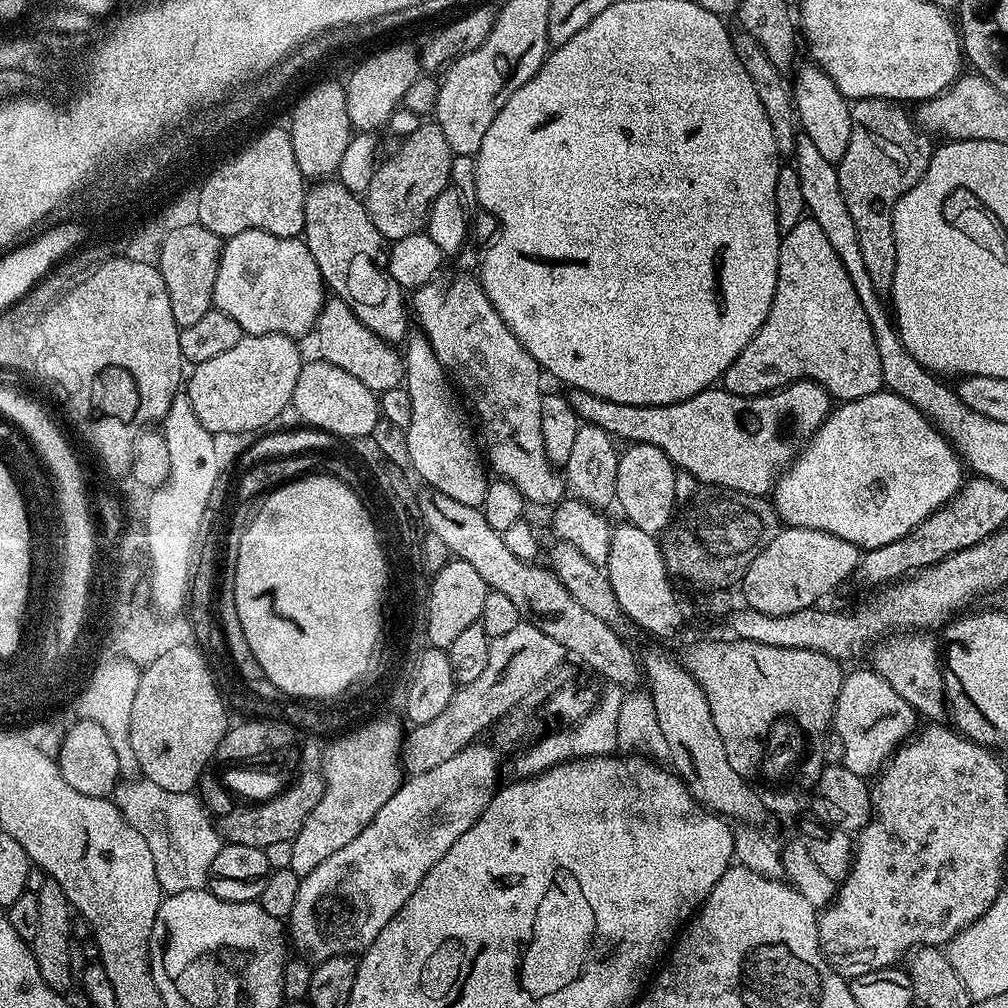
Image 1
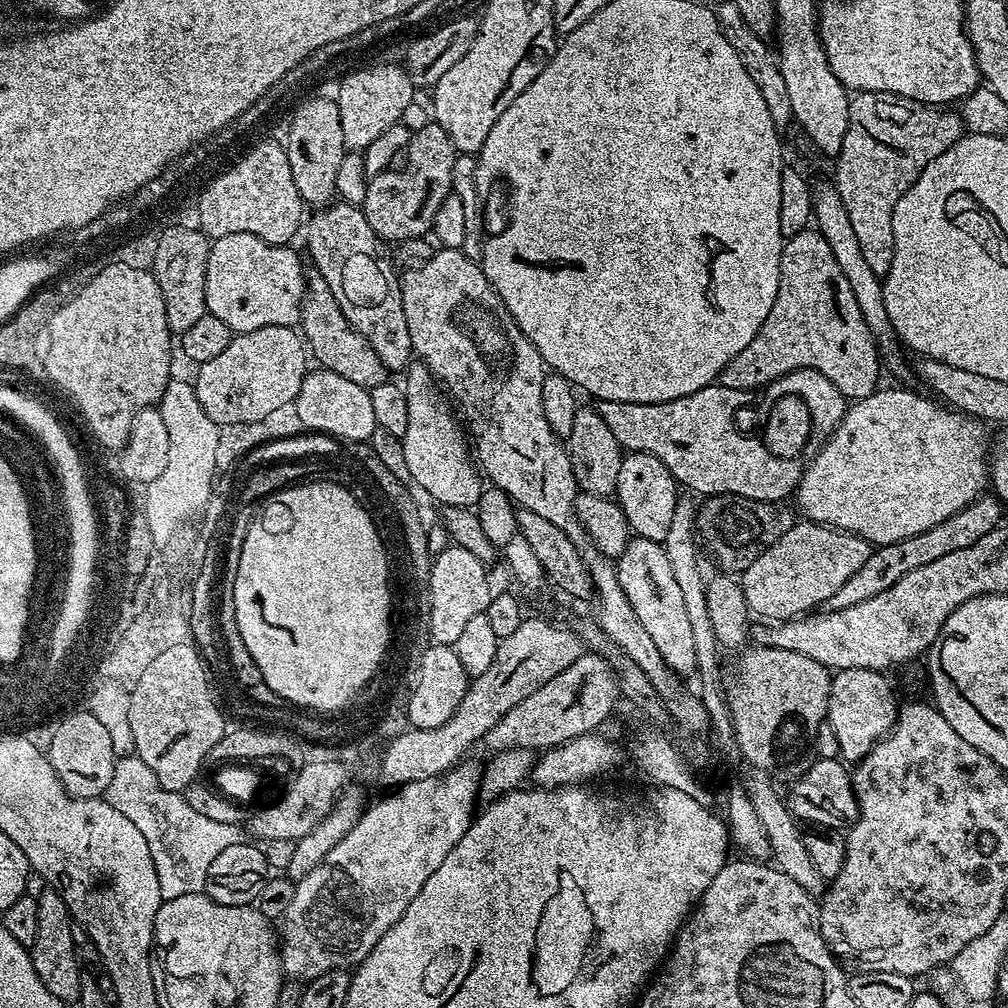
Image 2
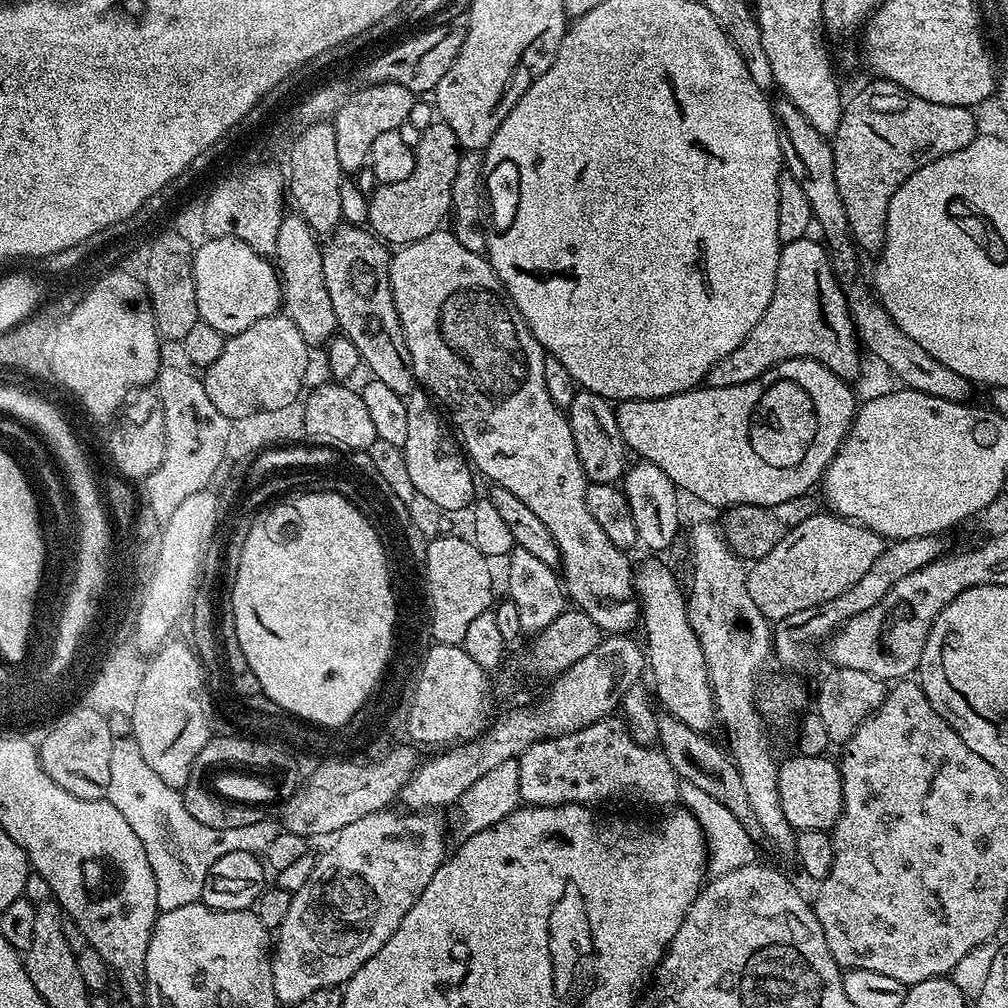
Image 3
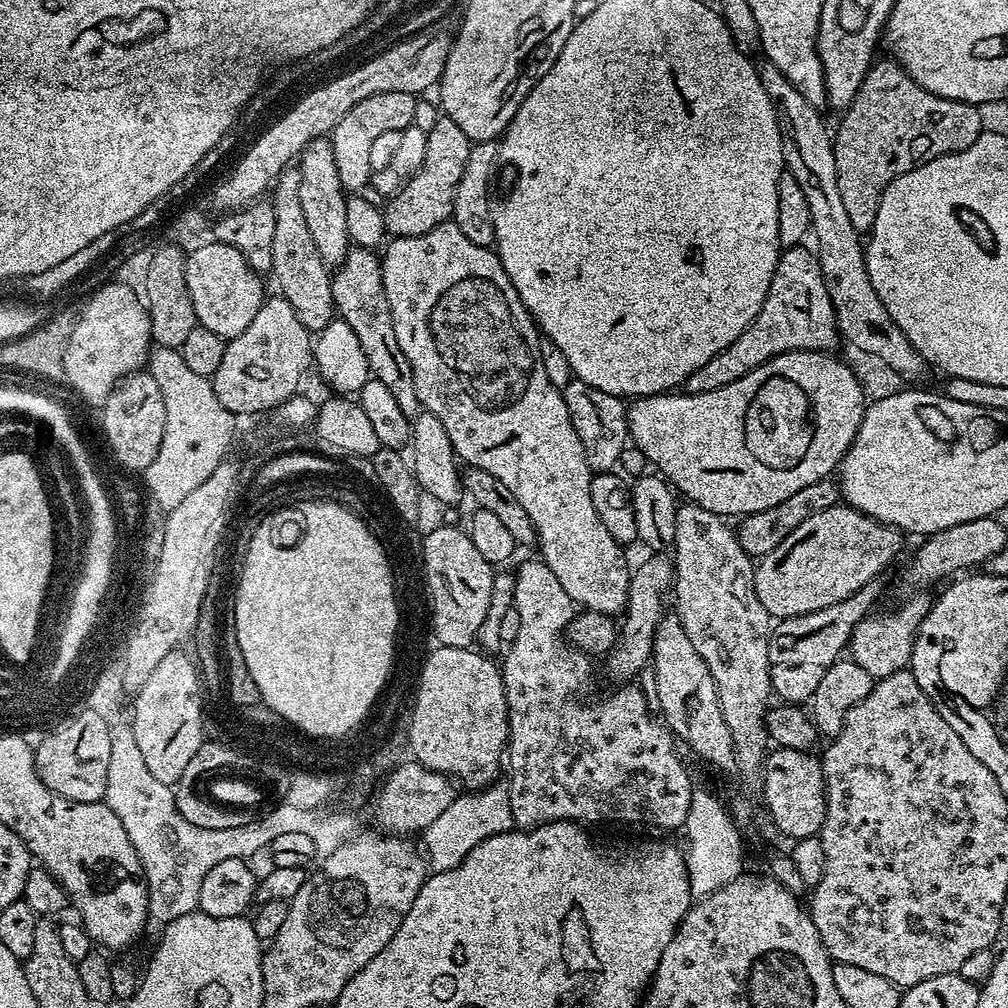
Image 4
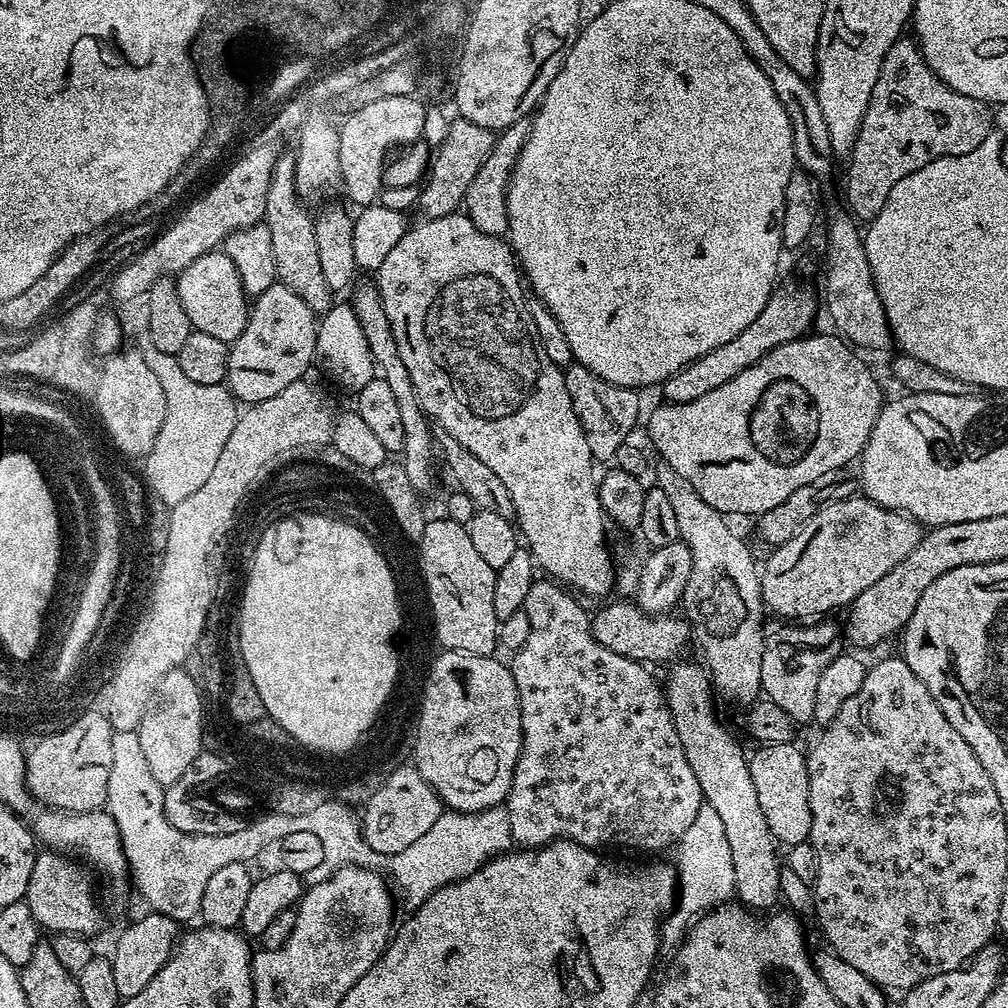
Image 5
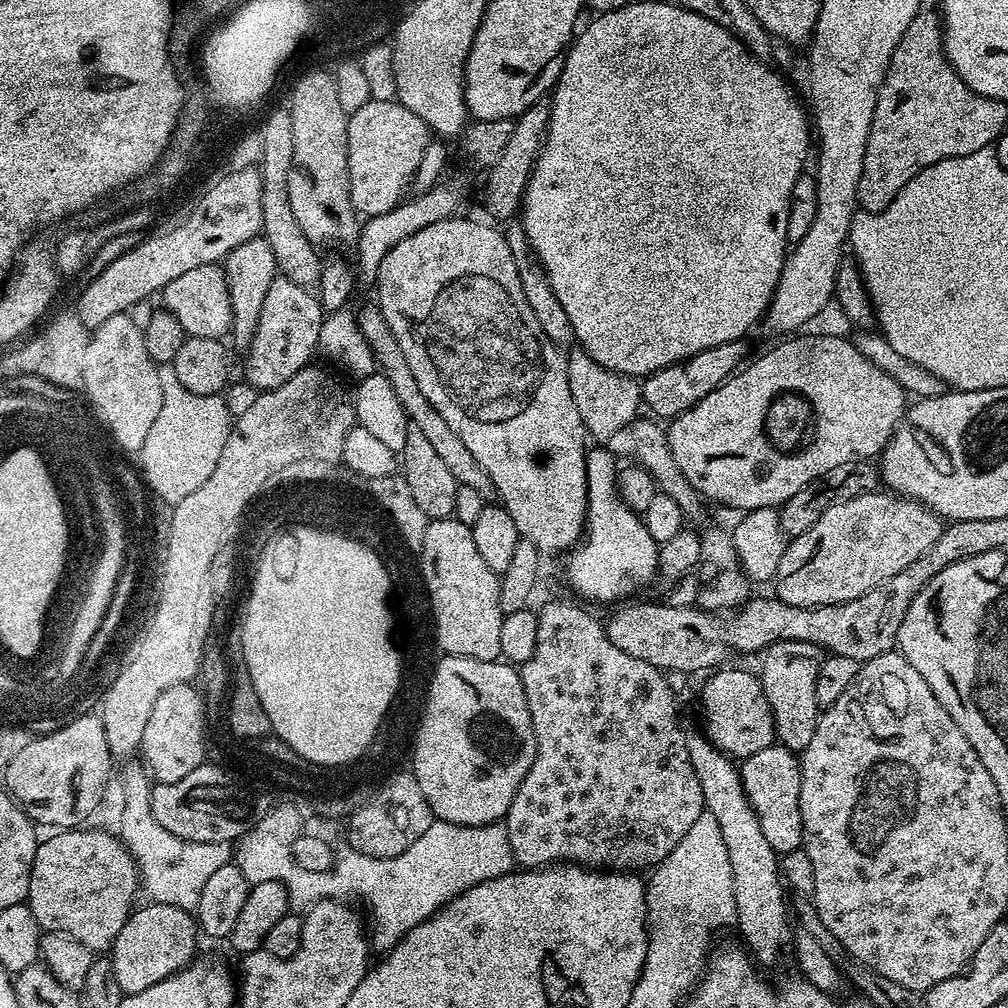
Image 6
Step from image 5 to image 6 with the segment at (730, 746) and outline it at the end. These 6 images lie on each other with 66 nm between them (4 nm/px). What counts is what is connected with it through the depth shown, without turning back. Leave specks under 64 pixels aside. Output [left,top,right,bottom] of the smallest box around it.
[684,731,794,966]

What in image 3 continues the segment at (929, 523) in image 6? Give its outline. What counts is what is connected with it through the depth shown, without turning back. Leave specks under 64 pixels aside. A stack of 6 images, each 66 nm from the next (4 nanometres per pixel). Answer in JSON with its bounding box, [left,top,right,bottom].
[747,514,886,622]

